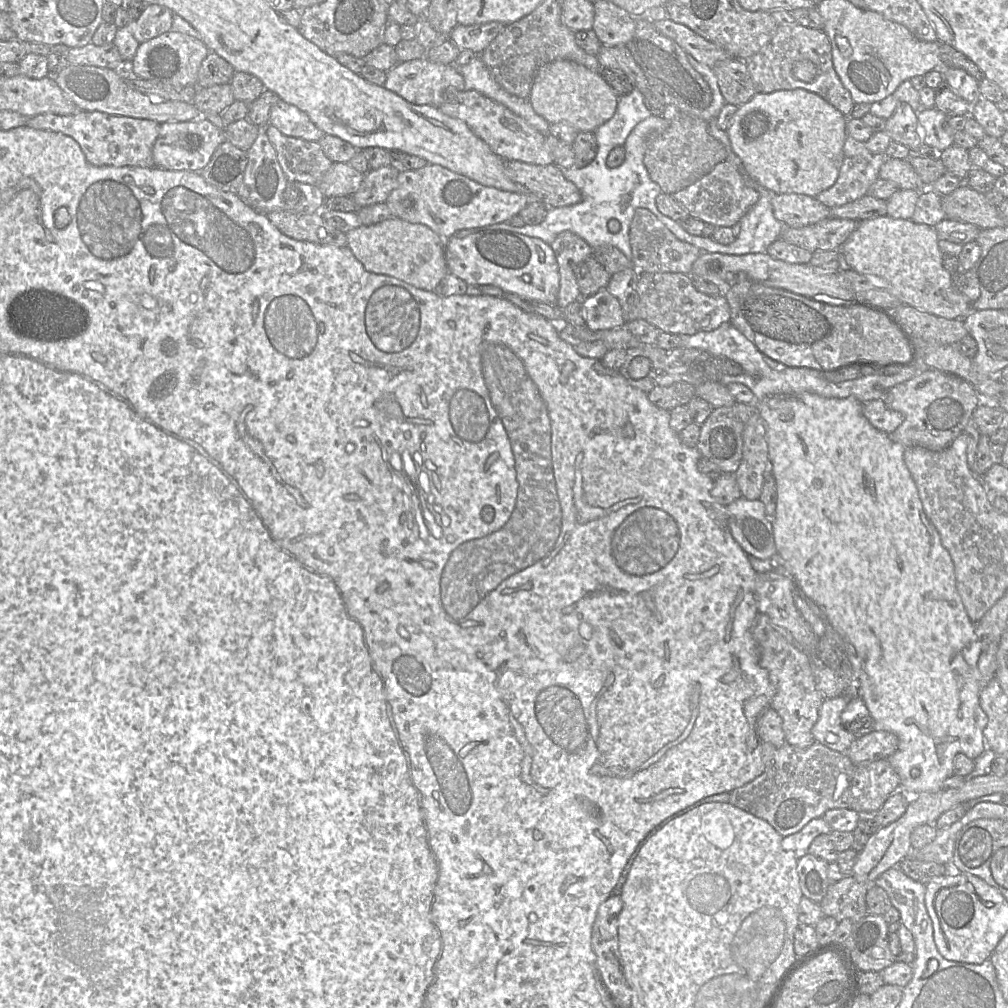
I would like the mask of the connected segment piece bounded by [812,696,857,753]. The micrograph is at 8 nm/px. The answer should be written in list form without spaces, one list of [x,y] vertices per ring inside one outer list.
[[[841,696],[824,699],[818,720],[812,728],[815,741],[840,753],[845,753],[857,739],[841,723],[841,714],[847,703]]]

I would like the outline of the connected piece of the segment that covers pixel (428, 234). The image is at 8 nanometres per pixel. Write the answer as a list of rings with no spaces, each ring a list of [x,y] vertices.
[[[393,217],[375,225],[352,229],[346,233],[346,238],[355,258],[369,272],[392,276],[426,291],[434,291],[448,273],[445,240],[424,224]]]

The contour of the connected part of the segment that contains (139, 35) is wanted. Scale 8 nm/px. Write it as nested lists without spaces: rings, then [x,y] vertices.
[[[148,4],[134,22],[133,36],[138,43],[170,31],[173,12],[161,5]]]

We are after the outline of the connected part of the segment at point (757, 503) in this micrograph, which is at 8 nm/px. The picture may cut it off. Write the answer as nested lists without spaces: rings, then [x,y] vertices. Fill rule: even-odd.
[[[742,496],[726,506],[726,508],[731,534],[748,556],[754,556],[759,559],[770,559],[770,557],[777,553],[772,520],[767,517],[765,506],[759,498],[748,500]]]

